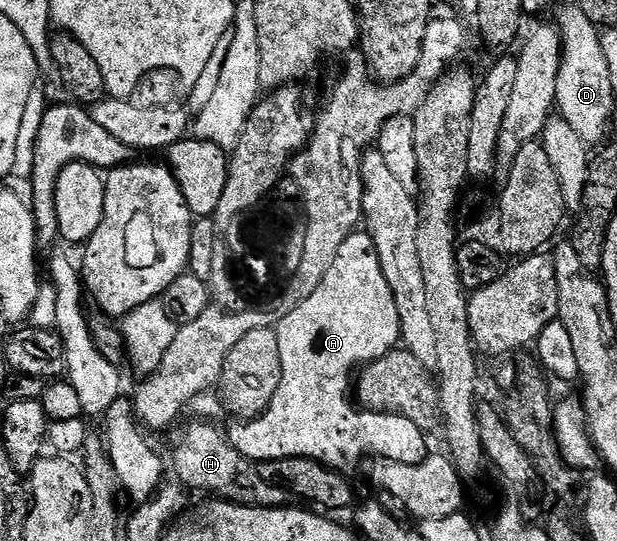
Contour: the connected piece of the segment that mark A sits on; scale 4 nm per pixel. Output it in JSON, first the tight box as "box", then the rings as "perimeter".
{"box":[231,231,427,471],"perimeter":[[[354,231],[343,243],[343,247],[337,256],[337,264],[334,269],[329,272],[327,279],[323,279],[321,286],[319,286],[307,299],[303,299],[303,303],[292,306],[288,312],[289,314],[282,319],[281,325],[279,321],[281,357],[285,362],[285,374],[281,380],[281,386],[279,387],[279,391],[275,395],[272,404],[269,405],[268,409],[266,409],[260,417],[255,417],[246,420],[244,423],[238,424],[241,426],[239,426],[234,433],[231,433],[231,440],[233,444],[236,445],[237,450],[240,451],[244,457],[248,457],[249,460],[258,463],[278,461],[279,459],[287,459],[288,457],[310,457],[316,461],[322,461],[324,465],[329,465],[332,469],[339,469],[342,471],[348,470],[348,465],[359,464],[364,457],[381,457],[377,459],[384,459],[385,461],[402,461],[403,463],[419,463],[420,461],[425,460],[427,456],[427,450],[425,450],[425,437],[427,437],[426,430],[420,429],[420,427],[411,419],[400,417],[394,413],[379,413],[370,411],[365,407],[358,408],[354,398],[351,396],[351,377],[349,381],[349,372],[351,372],[353,368],[356,370],[358,367],[364,367],[371,361],[380,361],[381,358],[388,357],[394,349],[398,348],[399,342],[401,341],[399,307],[396,303],[396,296],[387,281],[387,275],[381,266],[381,260],[377,254],[377,247],[373,242],[372,233],[368,231]]]}

